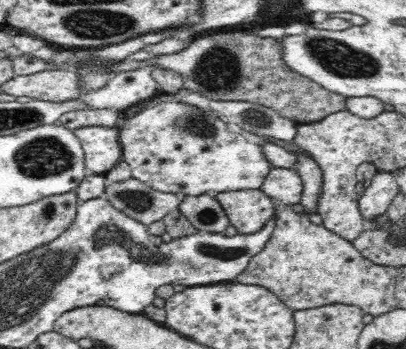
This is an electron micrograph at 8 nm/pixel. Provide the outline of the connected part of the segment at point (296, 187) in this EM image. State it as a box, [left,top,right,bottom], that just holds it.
[261,168,304,204]

